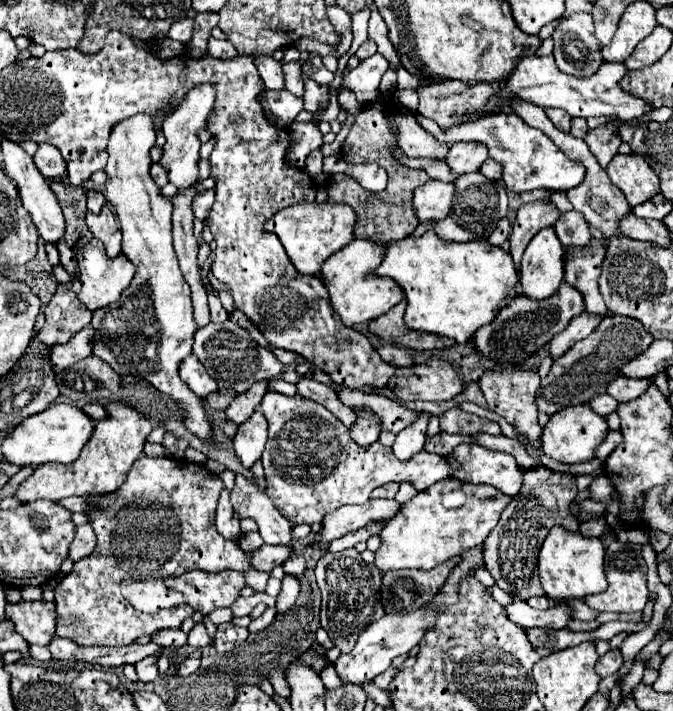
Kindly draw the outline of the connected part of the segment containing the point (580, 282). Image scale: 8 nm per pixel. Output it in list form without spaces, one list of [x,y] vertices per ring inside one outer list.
[[[593,238],[589,248],[565,248],[565,282],[585,296],[585,310],[591,314],[607,314],[599,292],[599,274],[605,258],[607,242]]]

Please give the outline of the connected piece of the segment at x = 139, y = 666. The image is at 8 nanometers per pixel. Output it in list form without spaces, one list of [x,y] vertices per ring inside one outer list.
[[[157,656],[143,658],[141,662],[135,664],[135,670],[137,670],[137,676],[141,682],[153,682],[159,676],[157,674]]]

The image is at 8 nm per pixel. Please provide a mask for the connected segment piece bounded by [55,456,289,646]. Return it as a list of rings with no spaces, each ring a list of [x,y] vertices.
[[[141,458],[133,464],[133,468],[129,470],[129,476],[125,480],[125,484],[109,494],[109,496],[97,496],[97,498],[91,498],[91,500],[97,500],[97,504],[101,506],[101,512],[91,512],[91,526],[97,534],[97,546],[95,550],[77,560],[73,564],[73,570],[71,574],[67,574],[55,588],[55,606],[57,606],[57,636],[61,638],[69,638],[73,640],[75,644],[79,646],[125,646],[125,644],[131,644],[135,638],[139,636],[153,636],[155,632],[159,630],[165,630],[165,628],[171,628],[171,630],[179,630],[183,620],[185,618],[191,618],[193,616],[193,608],[189,606],[177,606],[177,608],[169,608],[169,610],[161,610],[157,614],[143,614],[143,612],[135,612],[135,608],[121,596],[119,592],[119,580],[125,578],[125,568],[145,568],[147,570],[147,576],[179,576],[183,572],[189,572],[189,570],[203,570],[203,572],[223,572],[223,570],[237,570],[237,572],[249,572],[249,570],[261,570],[261,572],[271,572],[275,566],[281,566],[285,562],[285,558],[289,556],[289,548],[287,546],[261,546],[259,550],[253,550],[253,552],[245,552],[237,542],[231,542],[231,540],[225,540],[223,536],[219,536],[219,532],[215,530],[215,524],[213,524],[213,516],[215,516],[215,506],[217,506],[217,500],[219,500],[219,492],[223,492],[225,484],[219,476],[211,474],[205,466],[201,464],[193,464],[193,462],[187,462],[183,458]]]

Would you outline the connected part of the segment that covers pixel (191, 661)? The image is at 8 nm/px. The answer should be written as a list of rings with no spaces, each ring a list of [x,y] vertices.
[[[187,658],[185,662],[181,662],[181,664],[179,664],[179,670],[177,670],[177,674],[179,674],[179,676],[193,674],[193,672],[195,672],[199,666],[201,666],[201,660],[199,660],[199,658]]]

